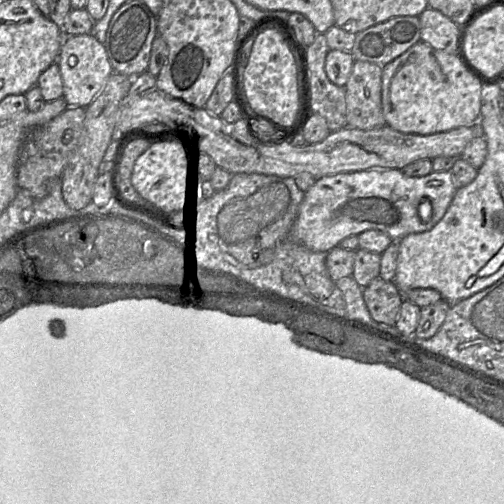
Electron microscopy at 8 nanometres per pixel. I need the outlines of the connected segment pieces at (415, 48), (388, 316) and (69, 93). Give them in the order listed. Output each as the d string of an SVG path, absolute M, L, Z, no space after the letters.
M420 40L402 55L383 66L382 108L386 125L407 134L429 135L478 123L488 87L469 72L455 53L447 53Z
M374 278L363 288L365 303L372 317L388 325L395 325L405 301L403 294L394 281Z
M91 33L76 36L64 36L57 61L63 80L63 98L67 109L87 108L101 92L109 77L114 73L104 44Z

